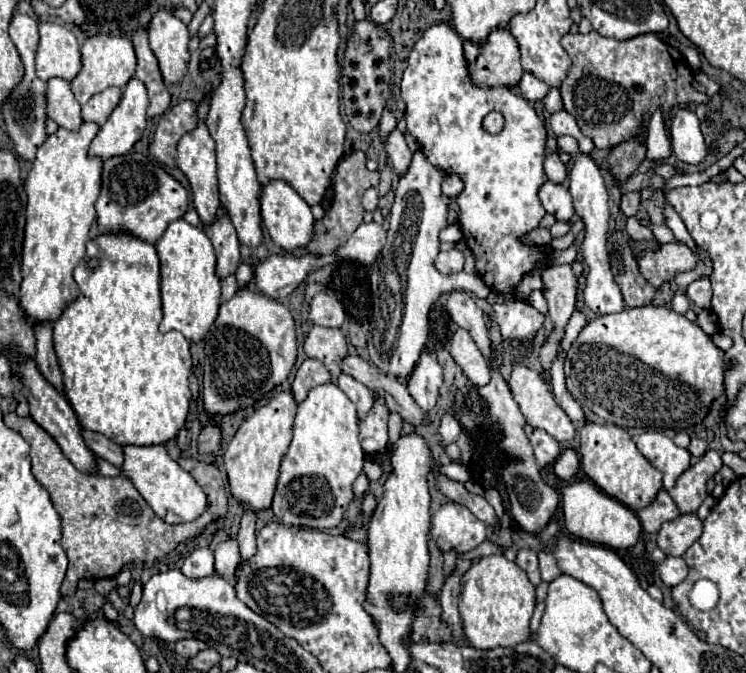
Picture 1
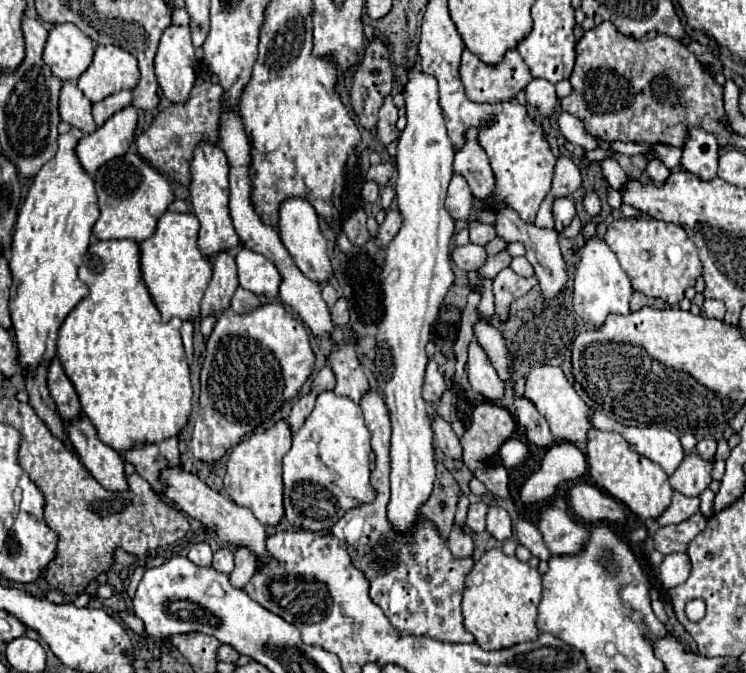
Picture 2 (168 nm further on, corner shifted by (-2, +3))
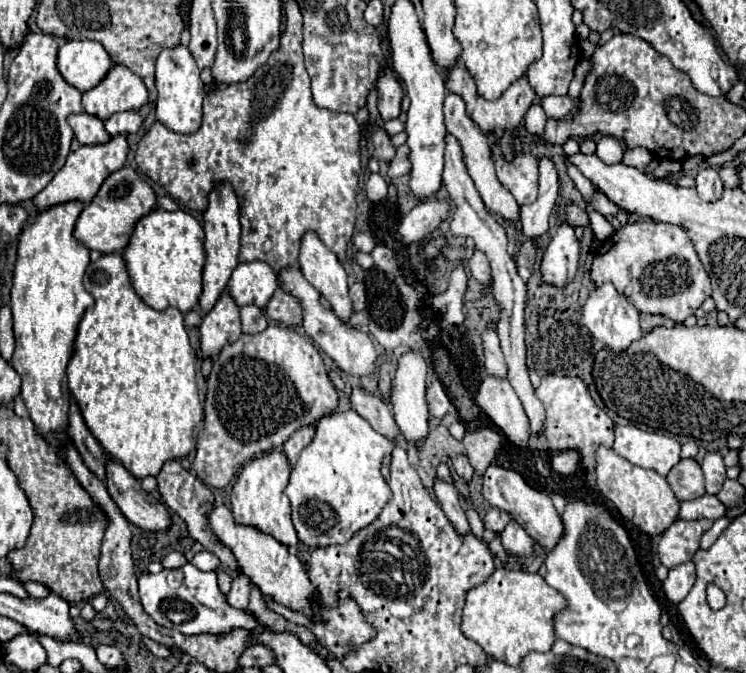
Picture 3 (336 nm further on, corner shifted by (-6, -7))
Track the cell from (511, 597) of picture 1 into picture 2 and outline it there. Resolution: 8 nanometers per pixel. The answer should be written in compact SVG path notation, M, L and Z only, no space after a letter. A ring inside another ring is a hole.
M499 548L485 552L467 574L463 590L463 626L485 650L503 650L539 636L535 626L541 598L541 574L515 556L505 556Z

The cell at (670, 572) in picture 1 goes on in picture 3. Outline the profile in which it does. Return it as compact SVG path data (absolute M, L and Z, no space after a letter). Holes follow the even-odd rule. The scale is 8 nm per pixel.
M689 560L669 570L669 576L663 582L663 592L673 604L679 604L689 594L693 584L695 584L695 564Z

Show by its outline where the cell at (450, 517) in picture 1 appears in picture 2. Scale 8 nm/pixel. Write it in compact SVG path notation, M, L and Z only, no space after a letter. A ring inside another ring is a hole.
M475 502L469 506L469 514L467 514L467 528L471 532L483 532L485 530L485 516L487 516L489 504L485 502Z

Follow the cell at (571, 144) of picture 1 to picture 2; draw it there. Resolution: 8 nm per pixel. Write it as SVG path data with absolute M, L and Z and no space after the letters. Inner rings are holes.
M563 112L563 114L559 116L559 128L561 128L563 136L565 136L569 142L573 142L573 144L577 144L577 146L583 146L585 150L595 150L595 148L599 146L597 138L591 138L591 136L583 130L583 124L581 124L575 116L571 116L571 114L567 114L567 112Z

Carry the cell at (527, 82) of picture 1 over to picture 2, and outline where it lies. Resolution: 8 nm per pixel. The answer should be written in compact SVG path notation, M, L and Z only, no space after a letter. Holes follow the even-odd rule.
M535 78L529 82L529 86L525 88L525 96L527 102L531 106L535 106L541 116L551 116L553 108L557 104L557 94L555 94L555 86L543 78Z

